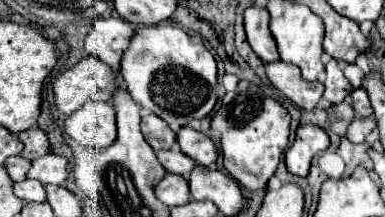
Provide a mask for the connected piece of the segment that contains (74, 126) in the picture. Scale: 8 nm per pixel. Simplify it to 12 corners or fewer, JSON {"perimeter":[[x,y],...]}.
{"perimeter":[[88,101],[66,117],[80,145],[106,149],[116,141],[112,103]]}

